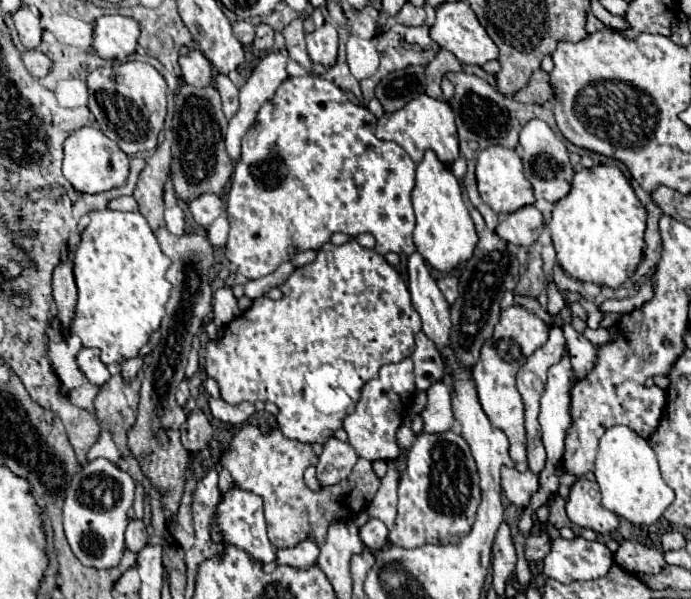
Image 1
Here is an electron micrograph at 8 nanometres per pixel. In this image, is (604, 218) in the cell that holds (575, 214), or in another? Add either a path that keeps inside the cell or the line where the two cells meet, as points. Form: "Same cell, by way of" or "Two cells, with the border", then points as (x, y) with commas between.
Same cell, by way of (579, 212)

